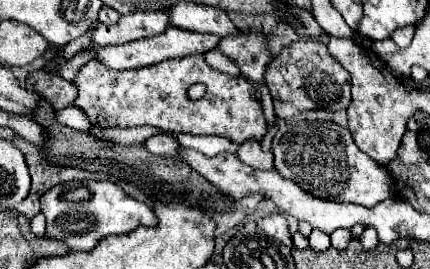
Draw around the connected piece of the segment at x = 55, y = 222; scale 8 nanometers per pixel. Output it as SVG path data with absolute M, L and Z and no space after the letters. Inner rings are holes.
M71 180L49 188L41 196L41 212L47 218L47 236L61 240L71 250L93 250L95 244L113 234L129 234L137 226L155 226L153 210L129 198L121 186L109 180Z

